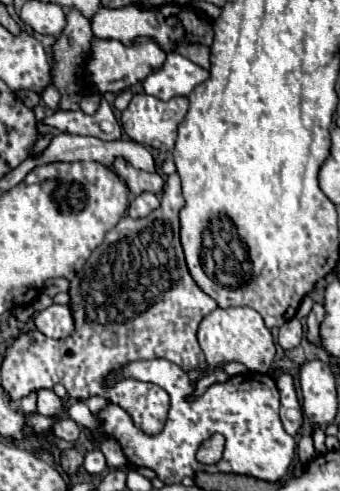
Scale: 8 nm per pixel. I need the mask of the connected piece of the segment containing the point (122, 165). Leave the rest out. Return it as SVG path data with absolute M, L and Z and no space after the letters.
M117 158L113 162L113 170L127 182L129 190L137 196L141 192L155 192L155 194L161 194L163 190L163 178L157 174L157 172L145 172L145 170L137 170L133 168L127 160L123 158Z

